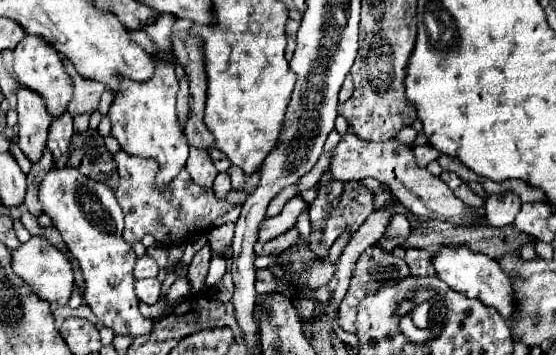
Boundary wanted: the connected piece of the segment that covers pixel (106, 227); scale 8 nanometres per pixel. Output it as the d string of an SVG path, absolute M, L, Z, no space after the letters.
M74 167L52 169L46 173L44 183L40 185L40 203L44 211L52 217L54 227L60 231L64 243L70 247L70 253L80 261L80 269L86 279L84 299L104 327L110 327L116 335L130 337L148 337L152 333L154 321L144 319L138 311L138 297L134 295L134 263L136 253L122 239L124 215L112 193L104 183L90 181L80 175Z

